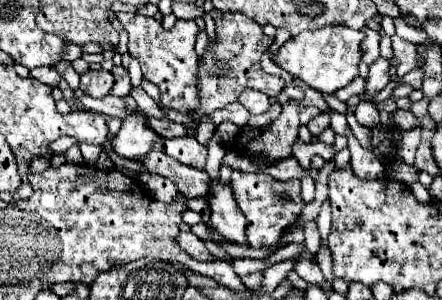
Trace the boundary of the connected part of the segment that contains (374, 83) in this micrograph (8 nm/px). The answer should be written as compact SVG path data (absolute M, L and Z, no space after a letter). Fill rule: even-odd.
M377 58L371 66L369 66L369 76L367 76L367 90L365 96L361 94L361 100L373 100L373 94L377 94L379 90L383 90L391 80L389 74L389 60L385 58Z

